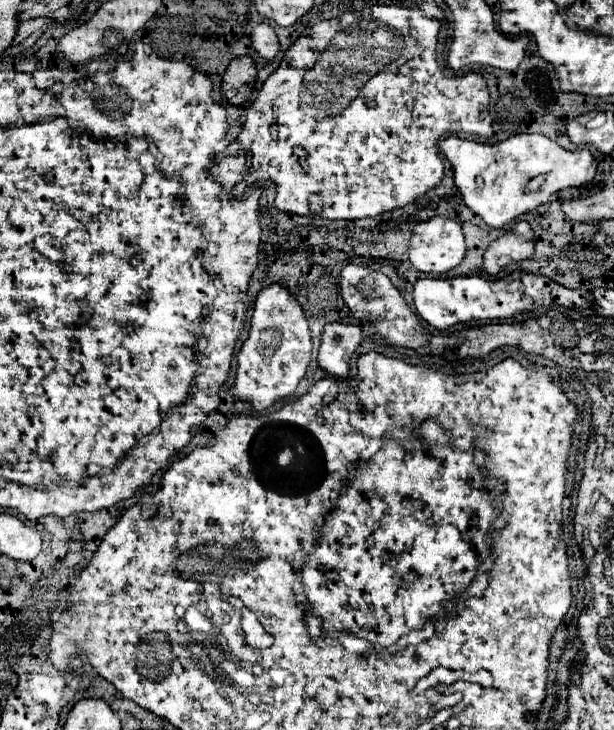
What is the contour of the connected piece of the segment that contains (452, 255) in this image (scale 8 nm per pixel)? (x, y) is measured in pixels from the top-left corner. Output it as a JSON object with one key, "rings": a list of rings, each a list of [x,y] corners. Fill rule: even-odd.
{"rings":[[[434,216],[424,222],[418,222],[412,230],[408,252],[410,252],[410,262],[414,264],[416,270],[426,274],[444,274],[464,260],[466,240],[464,240],[462,226],[446,216]]]}

